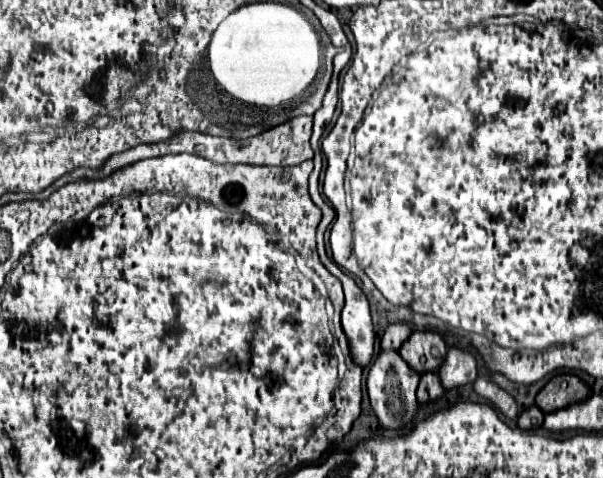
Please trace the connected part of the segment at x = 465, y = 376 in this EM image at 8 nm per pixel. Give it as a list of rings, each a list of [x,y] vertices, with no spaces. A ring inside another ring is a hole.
[[[451,348],[439,370],[439,378],[441,378],[441,386],[445,390],[475,382],[477,364],[475,364],[473,354],[467,350],[461,350],[461,348]]]

